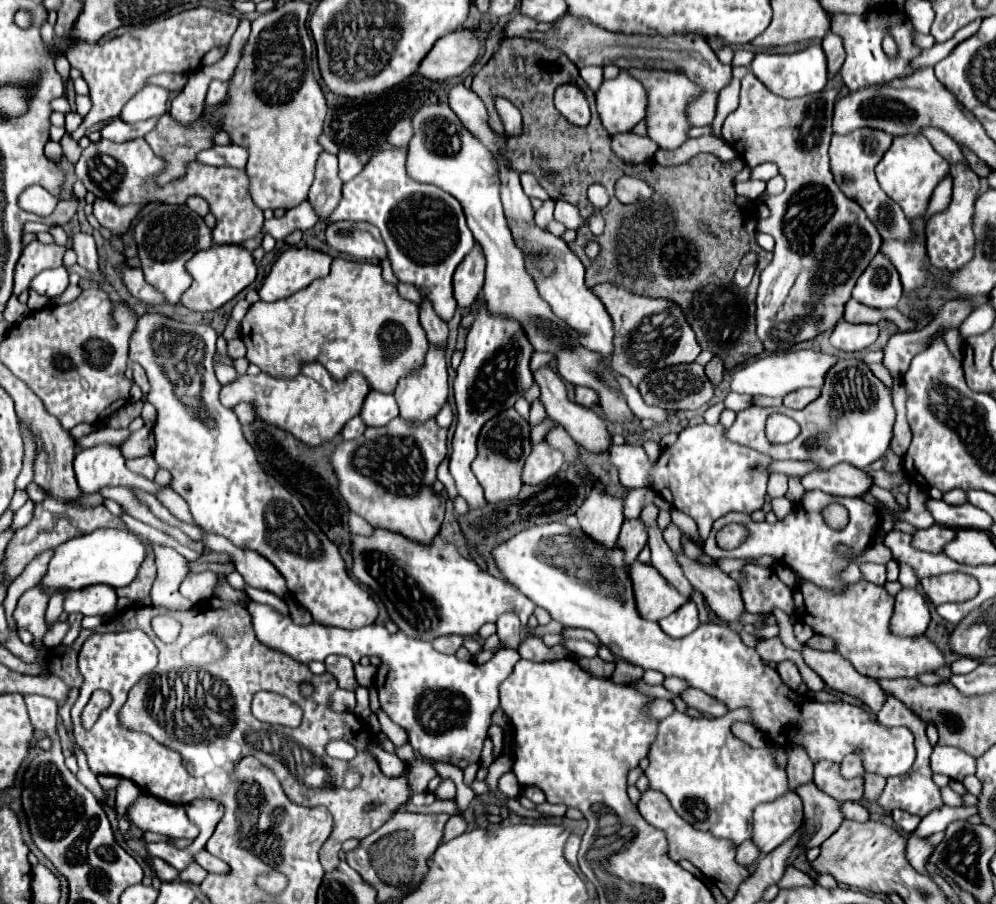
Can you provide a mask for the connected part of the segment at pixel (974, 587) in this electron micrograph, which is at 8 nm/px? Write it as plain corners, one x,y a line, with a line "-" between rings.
943,574
933,578
921,578
921,586
933,604
965,602
979,592
979,584
969,574

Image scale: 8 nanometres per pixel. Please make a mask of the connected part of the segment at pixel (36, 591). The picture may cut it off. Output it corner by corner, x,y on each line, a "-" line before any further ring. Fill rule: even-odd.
29,588
17,602
17,610
15,610
15,620
17,620
17,628
27,628
35,640
33,640
33,648
35,650
43,650
43,636
49,630
45,624
45,608
49,602
49,594
43,588

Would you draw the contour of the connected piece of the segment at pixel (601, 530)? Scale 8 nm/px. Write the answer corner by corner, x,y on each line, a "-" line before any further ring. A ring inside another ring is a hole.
595,488
577,510
577,518
583,532
595,542
613,546
623,524
623,502
607,488

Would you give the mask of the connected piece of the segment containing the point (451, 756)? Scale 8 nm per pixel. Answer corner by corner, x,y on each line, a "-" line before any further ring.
251,602
247,610
253,618
255,634
265,646
285,652
301,663
324,661
331,654
343,654
354,664
359,663
362,656
379,656
381,666
375,676
375,686
381,708
395,724
407,730
409,744
427,758
459,768
465,768
469,762
479,762
483,740
491,726
491,714
499,708
499,682
513,672
519,660
517,650
503,648
489,662
479,666
437,652
431,642
413,640
401,630
389,634
381,624
369,624
359,630
327,628
315,622
297,626
289,616
265,604

